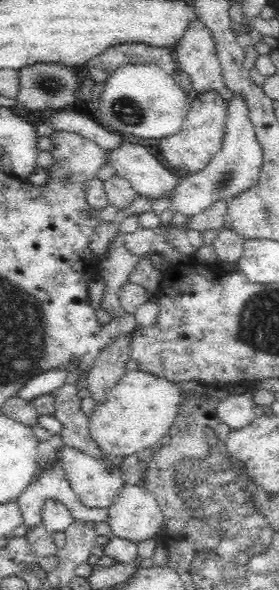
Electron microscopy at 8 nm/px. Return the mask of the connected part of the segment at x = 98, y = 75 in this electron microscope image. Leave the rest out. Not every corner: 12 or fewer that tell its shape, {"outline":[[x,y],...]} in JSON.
{"outline":[[124,43],[91,58],[83,67],[106,82],[124,65],[153,64],[172,75],[170,48]]}

